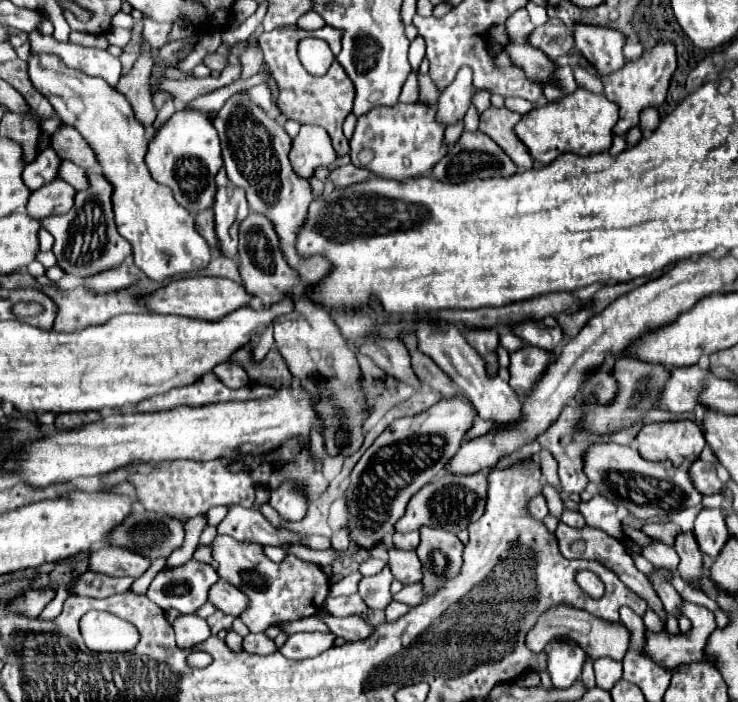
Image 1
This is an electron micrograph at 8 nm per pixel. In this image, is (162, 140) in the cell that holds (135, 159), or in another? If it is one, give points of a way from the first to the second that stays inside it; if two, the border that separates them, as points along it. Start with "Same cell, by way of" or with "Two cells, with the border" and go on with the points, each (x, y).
Two cells, with the border (150, 135), (145, 163), (151, 172), (151, 177), (157, 183), (170, 187), (177, 203), (194, 216)

